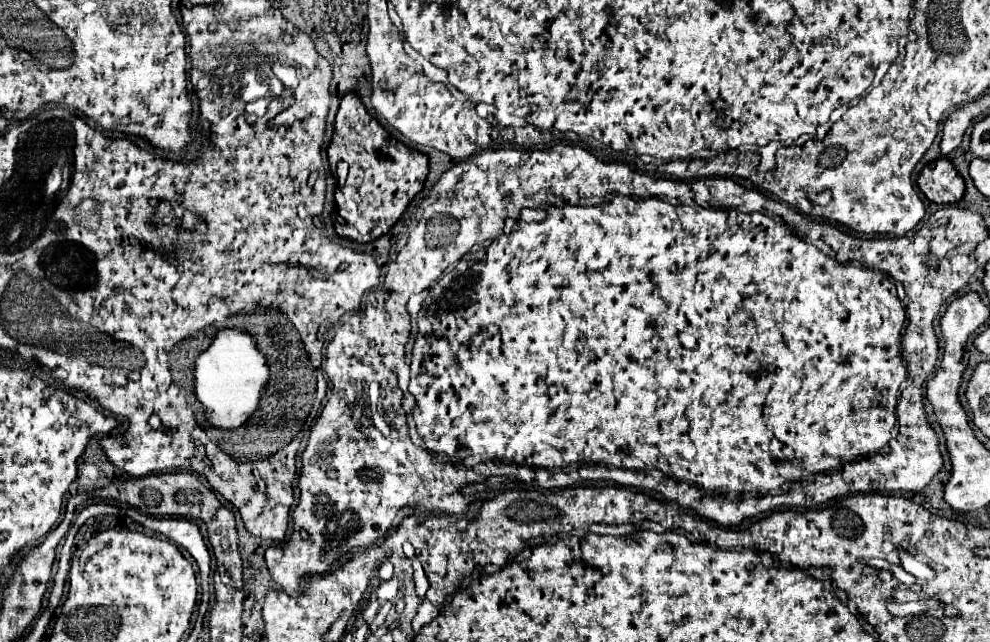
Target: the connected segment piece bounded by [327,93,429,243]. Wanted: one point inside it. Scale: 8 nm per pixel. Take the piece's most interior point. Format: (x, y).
(377, 190)

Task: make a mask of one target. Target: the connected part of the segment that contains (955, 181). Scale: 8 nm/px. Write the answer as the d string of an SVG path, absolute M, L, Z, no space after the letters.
M945 157L927 163L917 179L917 185L929 201L941 205L953 205L965 193L965 183L961 175Z

